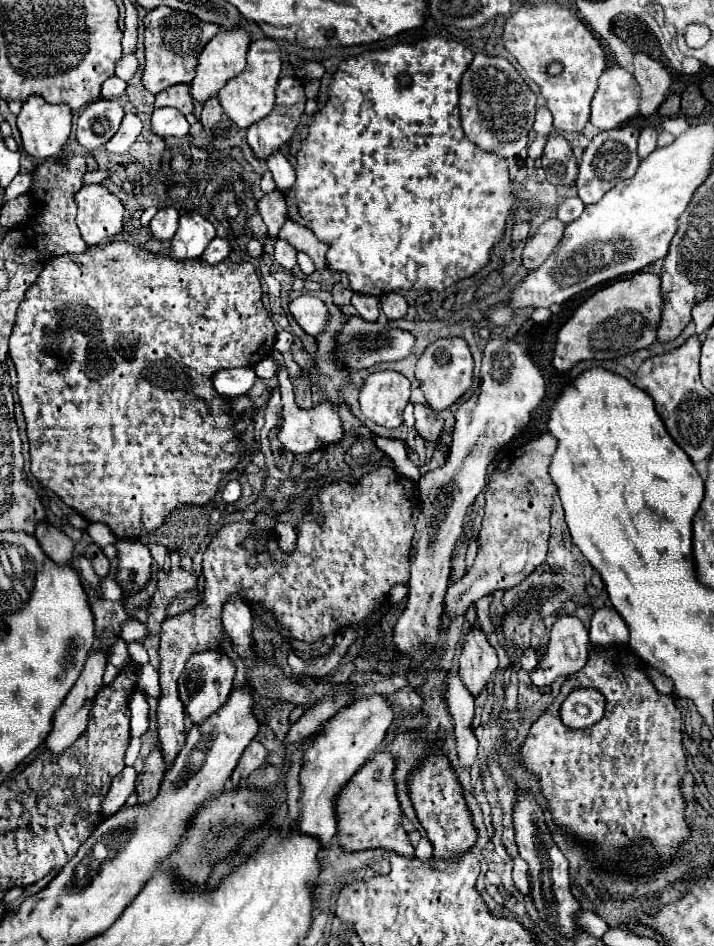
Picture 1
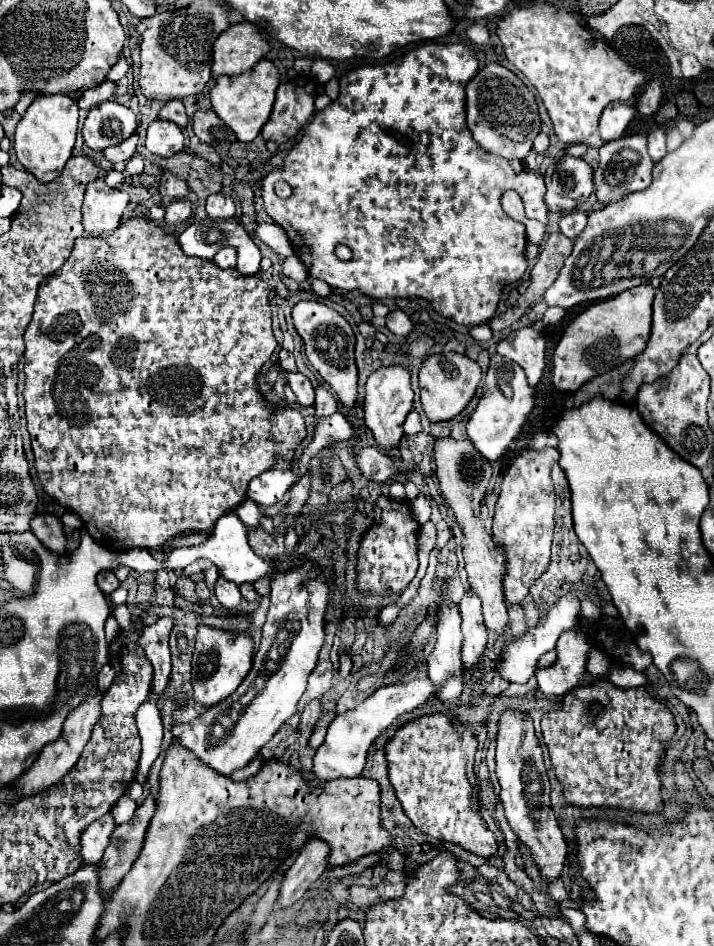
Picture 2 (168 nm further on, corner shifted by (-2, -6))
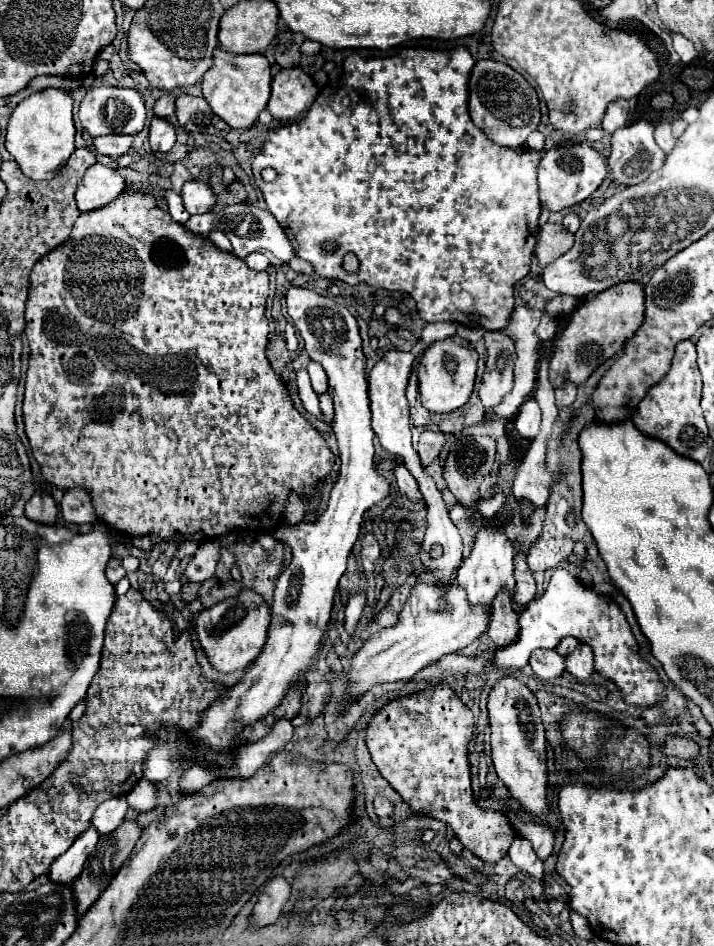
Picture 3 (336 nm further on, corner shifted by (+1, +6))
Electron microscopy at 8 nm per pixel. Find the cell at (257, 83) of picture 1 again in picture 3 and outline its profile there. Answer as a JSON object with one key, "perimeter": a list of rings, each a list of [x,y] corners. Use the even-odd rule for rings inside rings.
{"perimeter":[[[220,48],[214,52],[214,64],[202,78],[202,92],[212,112],[230,128],[246,130],[258,122],[258,114],[270,100],[270,62],[262,54],[230,54]]]}

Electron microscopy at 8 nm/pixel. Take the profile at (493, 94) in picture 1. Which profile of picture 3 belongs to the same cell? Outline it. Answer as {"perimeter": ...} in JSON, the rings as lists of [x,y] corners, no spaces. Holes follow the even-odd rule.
{"perimeter":[[[478,60],[472,70],[468,90],[470,90],[468,98],[470,118],[486,134],[488,140],[500,146],[518,148],[524,146],[528,134],[538,128],[540,106],[536,90],[526,82],[526,78],[520,72],[516,72],[508,64],[496,60]]]}

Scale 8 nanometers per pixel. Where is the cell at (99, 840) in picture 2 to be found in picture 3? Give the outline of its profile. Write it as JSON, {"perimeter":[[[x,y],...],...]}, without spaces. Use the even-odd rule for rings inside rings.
{"perimeter":[[[90,826],[86,832],[82,832],[74,840],[74,844],[68,848],[68,852],[64,852],[58,860],[54,860],[50,874],[48,874],[50,880],[58,882],[58,884],[74,882],[80,876],[84,862],[92,854],[96,842],[98,842],[98,830],[94,826]]]}

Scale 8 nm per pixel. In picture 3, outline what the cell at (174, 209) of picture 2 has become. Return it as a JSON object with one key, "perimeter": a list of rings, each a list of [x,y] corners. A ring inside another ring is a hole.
{"perimeter":[[[190,180],[182,186],[180,196],[184,198],[184,208],[190,214],[202,214],[208,212],[210,206],[214,204],[214,194],[210,190],[208,184],[200,182],[200,180]]]}

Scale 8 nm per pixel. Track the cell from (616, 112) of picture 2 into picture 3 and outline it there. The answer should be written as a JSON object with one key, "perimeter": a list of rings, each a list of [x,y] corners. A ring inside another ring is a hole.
{"perimeter":[[[614,100],[612,104],[608,104],[606,114],[602,118],[602,128],[612,134],[614,130],[622,128],[628,120],[628,100]]]}

